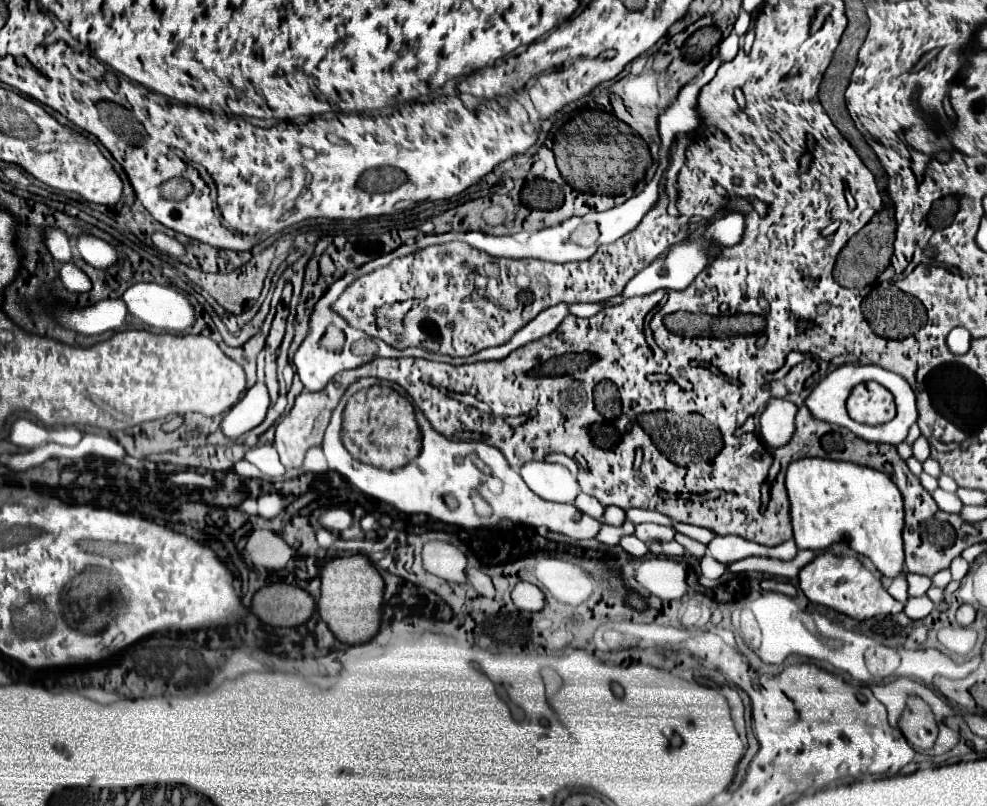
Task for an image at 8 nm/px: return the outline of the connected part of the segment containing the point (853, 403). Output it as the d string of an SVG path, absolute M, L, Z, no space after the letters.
M861 382L847 398L847 412L861 424L885 424L895 418L895 400L885 386L877 382Z

